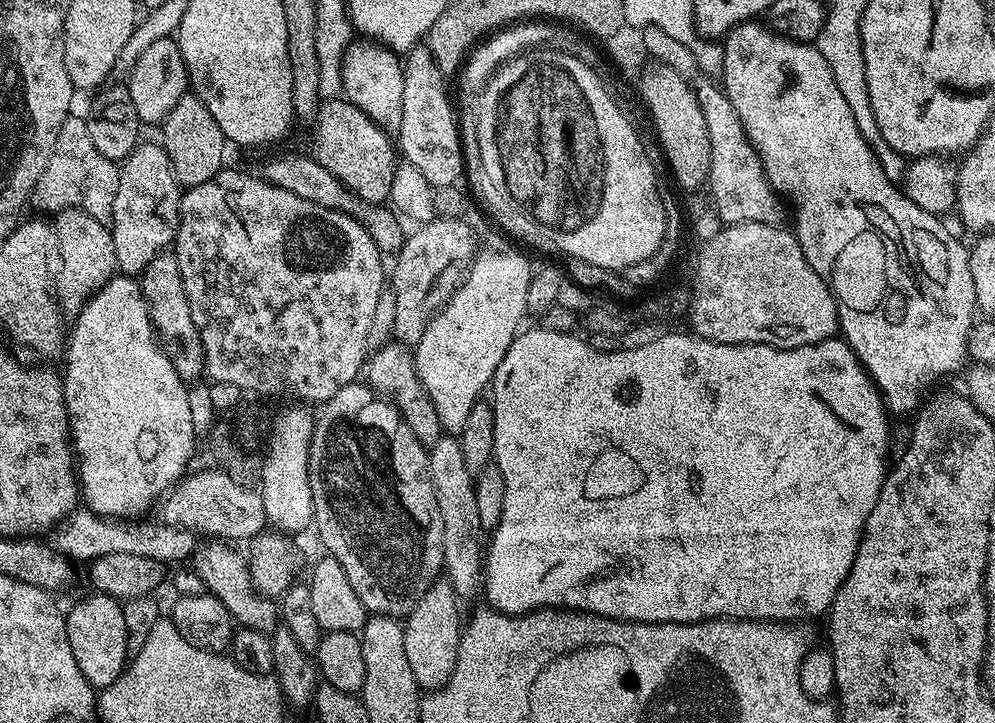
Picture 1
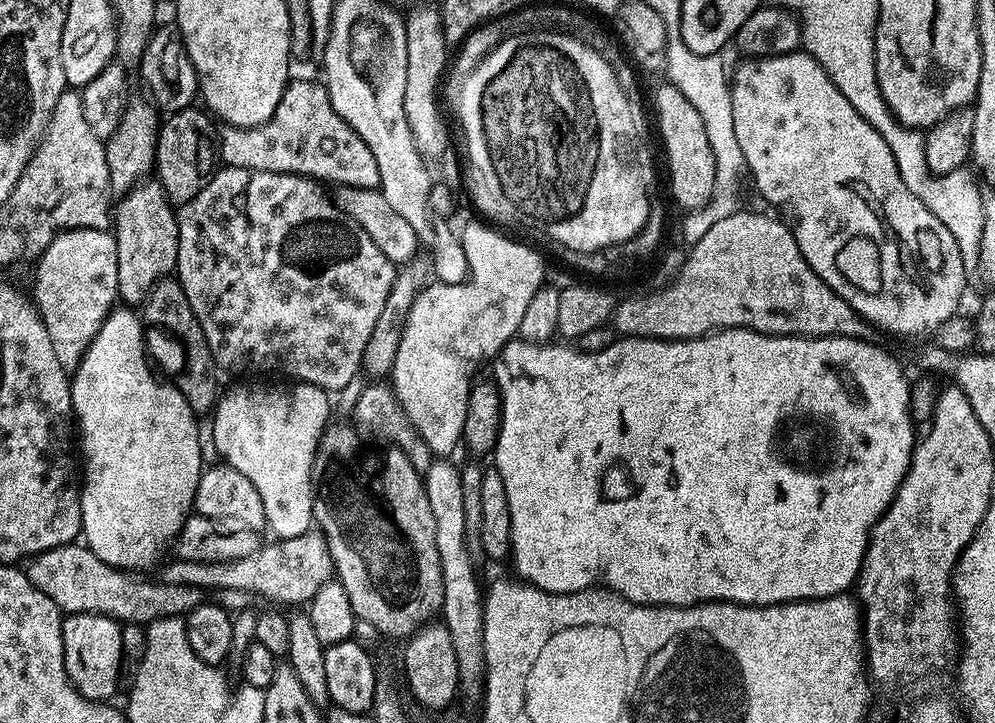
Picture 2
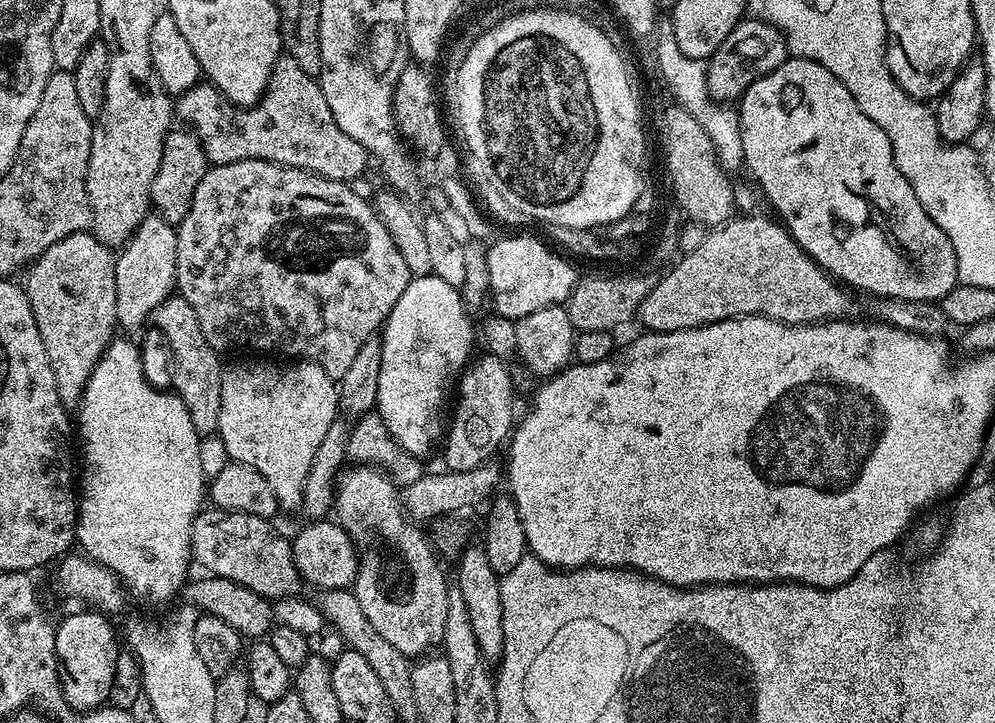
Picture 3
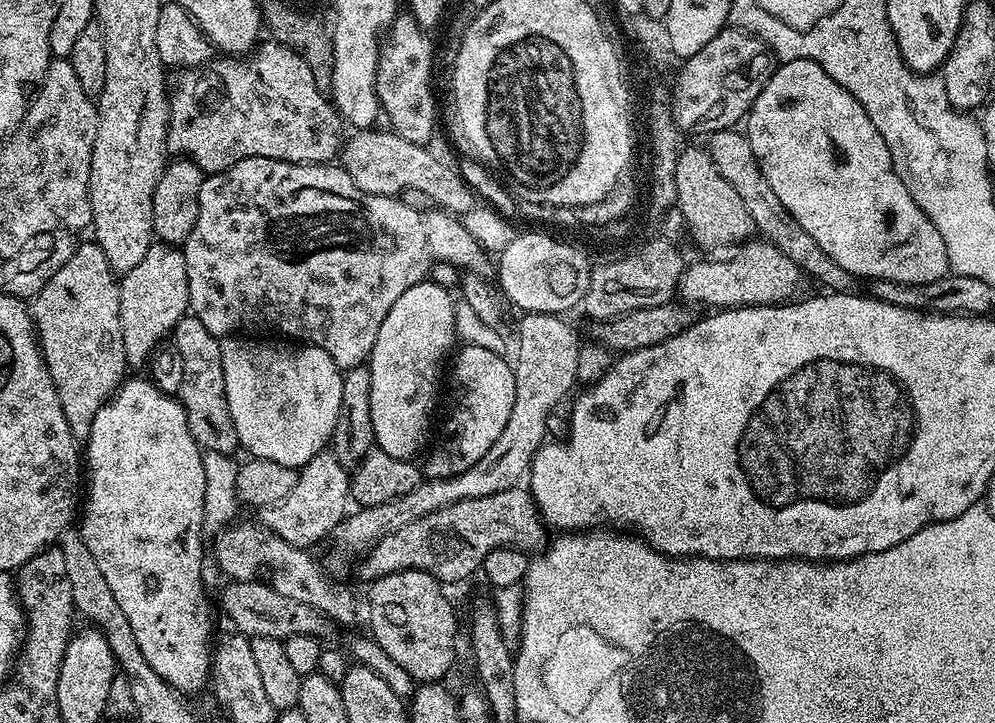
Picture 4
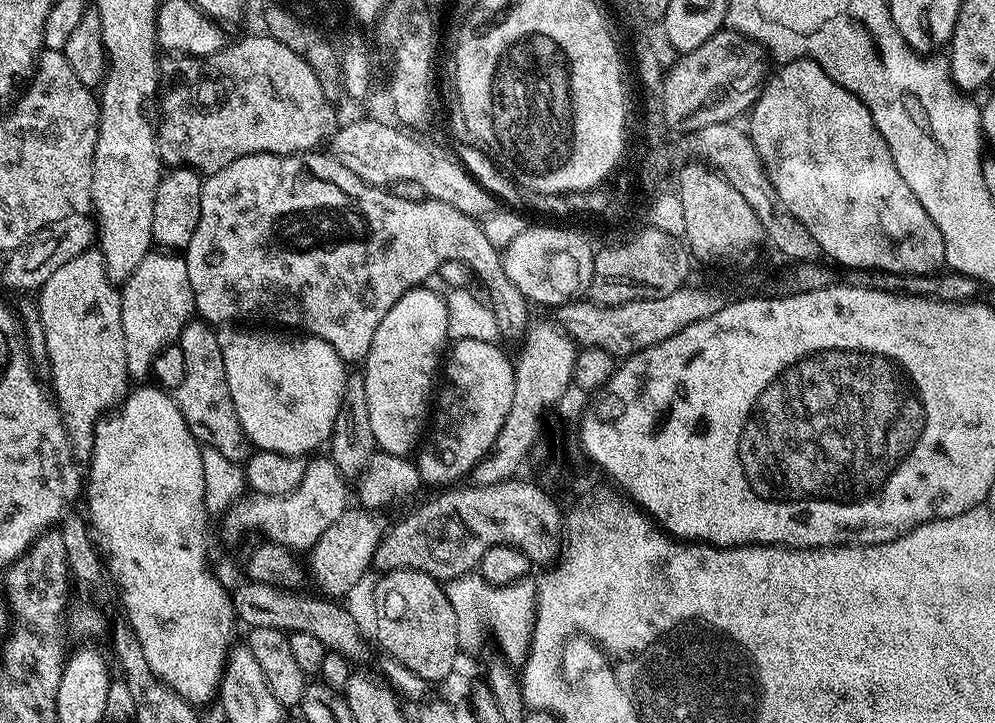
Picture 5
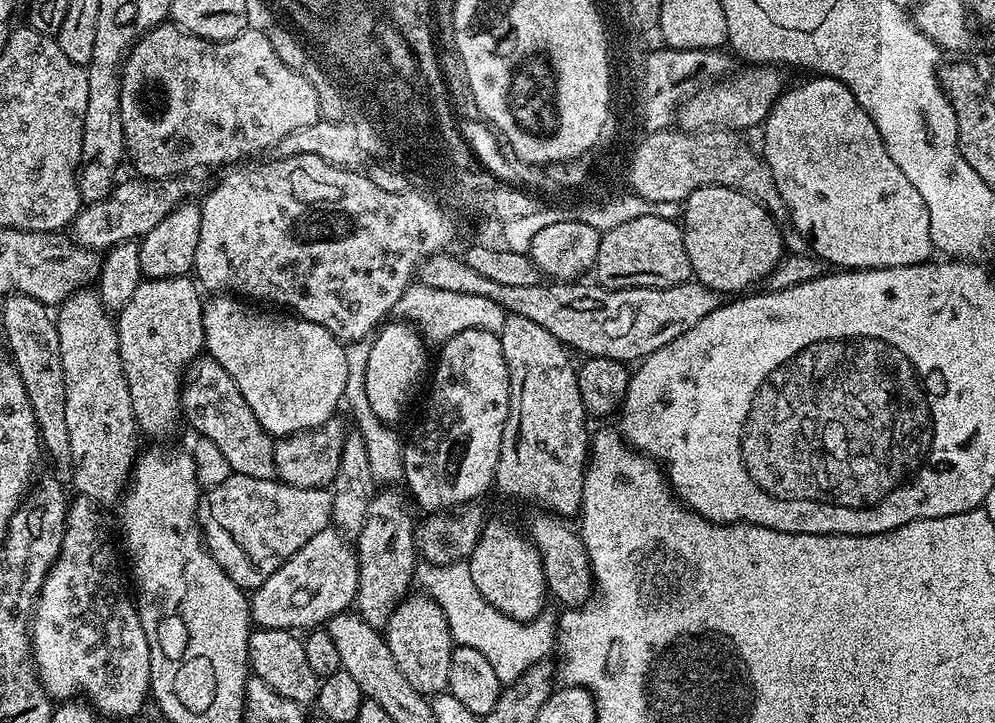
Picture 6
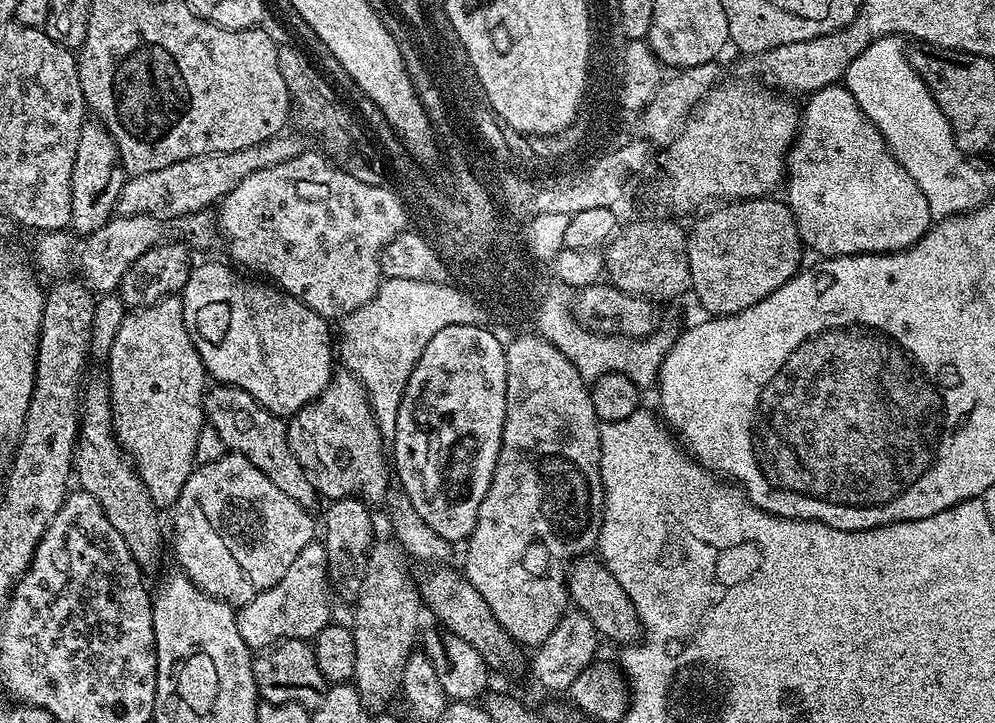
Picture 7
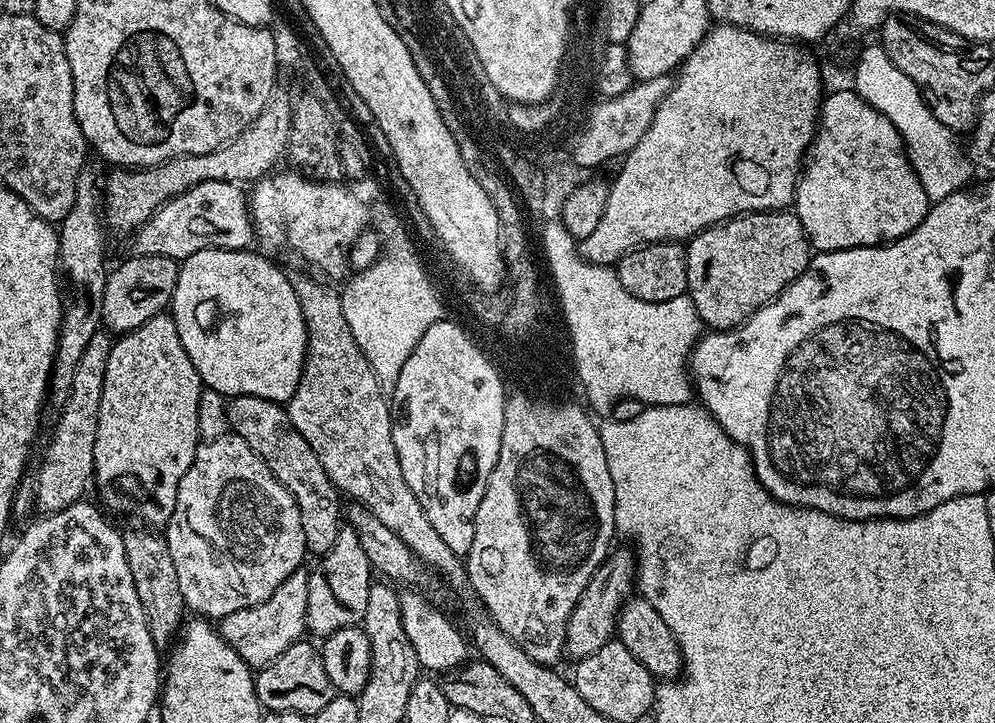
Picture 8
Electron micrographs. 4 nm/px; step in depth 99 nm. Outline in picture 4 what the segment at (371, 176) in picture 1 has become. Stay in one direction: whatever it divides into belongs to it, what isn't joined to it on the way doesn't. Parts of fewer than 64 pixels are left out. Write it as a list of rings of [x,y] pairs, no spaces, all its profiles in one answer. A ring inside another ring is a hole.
[[[261,43],[251,58],[213,58],[198,68],[179,73],[180,81],[170,92],[169,153],[193,160],[205,174],[221,172],[255,156],[295,164],[327,164],[341,155],[346,136],[340,133],[342,121],[336,105],[314,86],[310,66],[294,50],[284,44],[267,43]]]

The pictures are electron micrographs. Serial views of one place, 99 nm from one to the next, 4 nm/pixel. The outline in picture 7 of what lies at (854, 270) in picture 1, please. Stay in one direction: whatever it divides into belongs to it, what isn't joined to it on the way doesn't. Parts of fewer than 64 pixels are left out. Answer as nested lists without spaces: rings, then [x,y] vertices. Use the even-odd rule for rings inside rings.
[[[831,84],[829,88],[811,93],[807,97],[806,103],[808,105],[802,108],[796,139],[793,140],[792,146],[788,150],[786,161],[786,188],[788,184],[786,203],[789,210],[792,211],[792,217],[800,231],[803,247],[805,249],[813,248],[818,254],[817,257],[827,258],[830,256],[882,256],[885,252],[901,252],[917,244],[934,223],[934,218],[930,214],[930,206],[926,206],[926,198],[922,195],[922,190],[918,190],[918,182],[914,182],[914,178],[910,178],[910,174],[906,174],[904,167],[893,158],[882,134],[868,121],[852,93],[848,91],[847,87],[840,84]]]

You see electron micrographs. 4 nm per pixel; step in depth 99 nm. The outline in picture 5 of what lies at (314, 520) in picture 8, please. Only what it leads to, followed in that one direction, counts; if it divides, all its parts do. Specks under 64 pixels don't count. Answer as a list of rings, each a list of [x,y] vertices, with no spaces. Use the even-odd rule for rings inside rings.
[[[199,318],[193,319],[180,332],[179,348],[180,356],[184,359],[184,377],[174,391],[174,399],[190,434],[194,434],[200,445],[220,451],[225,458],[247,461],[250,441],[242,430],[242,422],[238,422],[238,414],[230,398],[217,329]]]

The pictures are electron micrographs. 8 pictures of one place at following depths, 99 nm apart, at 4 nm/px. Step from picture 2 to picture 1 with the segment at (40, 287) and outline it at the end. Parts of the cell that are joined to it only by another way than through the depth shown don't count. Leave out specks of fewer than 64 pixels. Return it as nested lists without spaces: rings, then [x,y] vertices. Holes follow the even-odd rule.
[[[64,208],[54,220],[54,260],[60,263],[54,268],[54,295],[61,313],[79,314],[90,297],[117,275],[112,229],[77,208]]]

